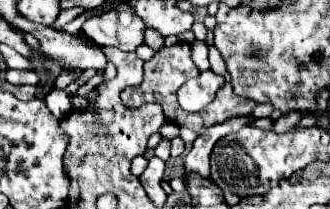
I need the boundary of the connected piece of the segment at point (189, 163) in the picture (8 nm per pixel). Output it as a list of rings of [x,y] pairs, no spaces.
[[[247,115],[247,117],[231,117],[225,123],[205,127],[205,131],[195,139],[193,149],[183,159],[185,173],[199,173],[199,177],[209,177],[209,171],[211,171],[209,155],[211,155],[215,143],[221,137],[229,135],[229,133],[237,133],[241,127],[249,125],[251,121],[253,121],[251,115]]]

